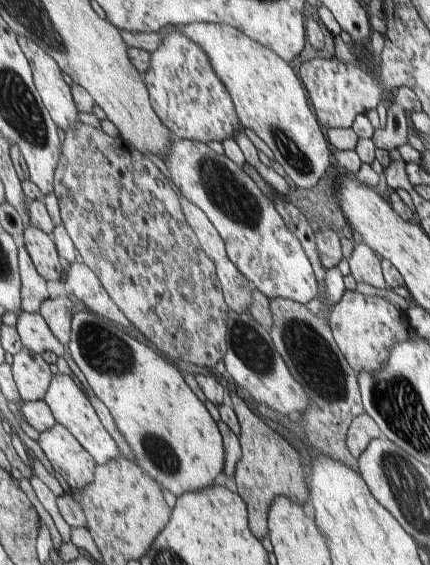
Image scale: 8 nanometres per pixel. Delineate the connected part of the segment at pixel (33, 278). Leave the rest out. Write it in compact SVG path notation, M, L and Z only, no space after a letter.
M25 245L19 248L19 264L23 277L23 309L40 314L42 304L50 299L47 279L40 275Z

